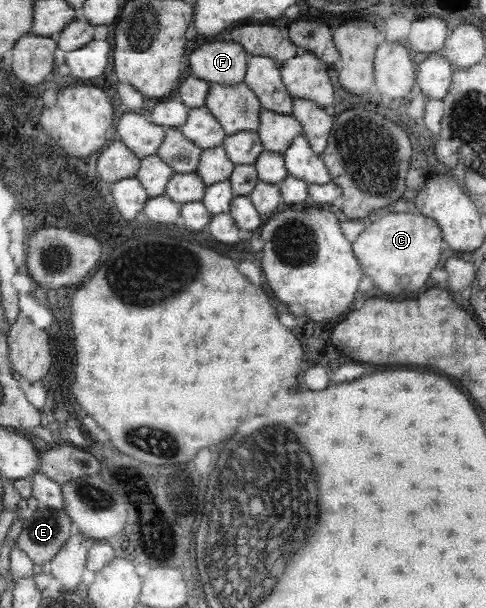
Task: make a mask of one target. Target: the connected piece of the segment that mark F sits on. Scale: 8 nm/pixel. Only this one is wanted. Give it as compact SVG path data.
M226 38L202 46L192 46L188 55L190 76L219 85L235 85L246 76L246 51Z

